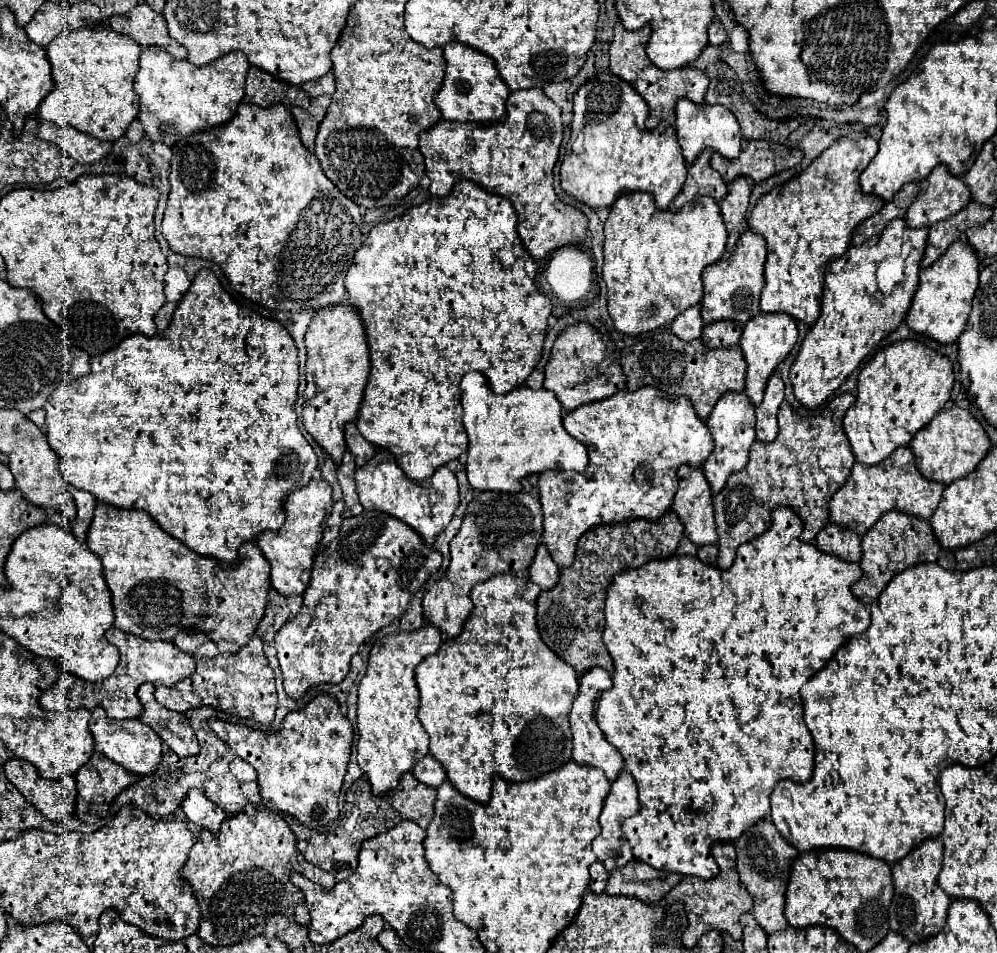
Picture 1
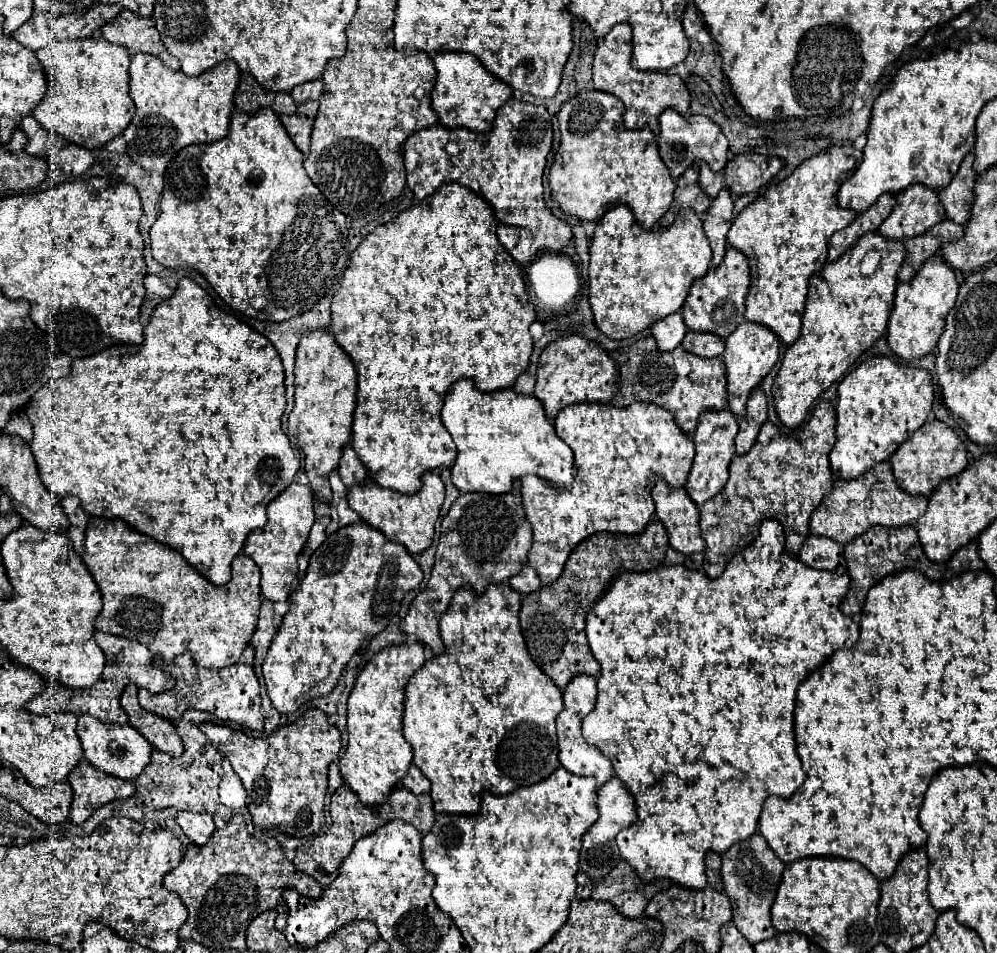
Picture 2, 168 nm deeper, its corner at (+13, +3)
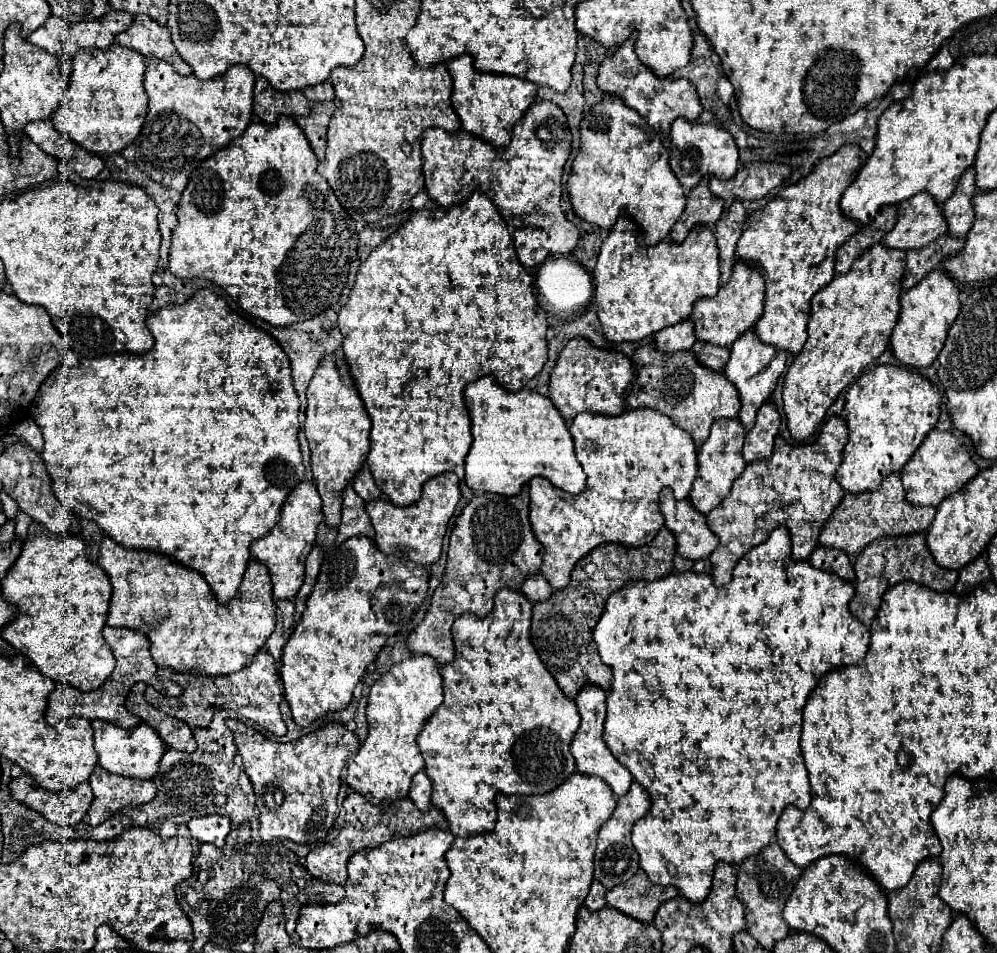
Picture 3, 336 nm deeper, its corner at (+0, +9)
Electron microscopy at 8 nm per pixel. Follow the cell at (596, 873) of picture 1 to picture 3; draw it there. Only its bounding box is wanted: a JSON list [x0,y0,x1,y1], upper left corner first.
[584,883,606,911]

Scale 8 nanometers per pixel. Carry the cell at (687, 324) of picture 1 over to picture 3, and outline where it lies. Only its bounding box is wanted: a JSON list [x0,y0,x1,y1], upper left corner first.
[654,319,696,353]

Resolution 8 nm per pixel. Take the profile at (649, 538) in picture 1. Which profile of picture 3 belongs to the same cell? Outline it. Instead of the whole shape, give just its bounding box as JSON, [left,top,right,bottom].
[530,527,676,699]

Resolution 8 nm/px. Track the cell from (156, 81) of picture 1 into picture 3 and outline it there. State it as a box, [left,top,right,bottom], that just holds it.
[134,59,254,193]

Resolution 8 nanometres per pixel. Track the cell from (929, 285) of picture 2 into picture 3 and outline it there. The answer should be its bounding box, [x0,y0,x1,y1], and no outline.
[890,269,960,367]

